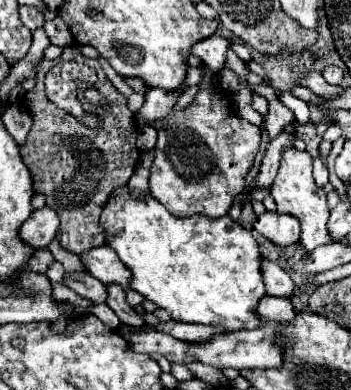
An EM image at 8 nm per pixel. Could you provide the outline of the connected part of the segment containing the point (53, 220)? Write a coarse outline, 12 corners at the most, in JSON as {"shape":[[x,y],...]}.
{"shape":[[50,207],[34,211],[18,235],[32,249],[54,239],[58,215]]}

